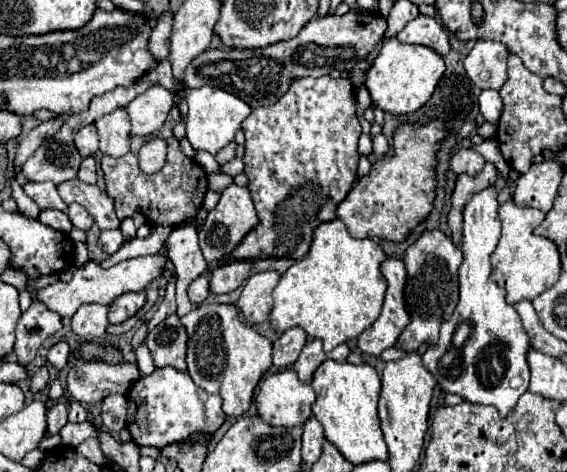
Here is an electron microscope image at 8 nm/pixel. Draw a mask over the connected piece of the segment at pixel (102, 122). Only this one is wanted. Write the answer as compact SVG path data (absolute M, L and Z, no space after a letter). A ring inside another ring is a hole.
M115 109L113 113L103 115L97 121L97 129L99 129L99 147L105 155L121 157L129 151L131 121L125 109Z

